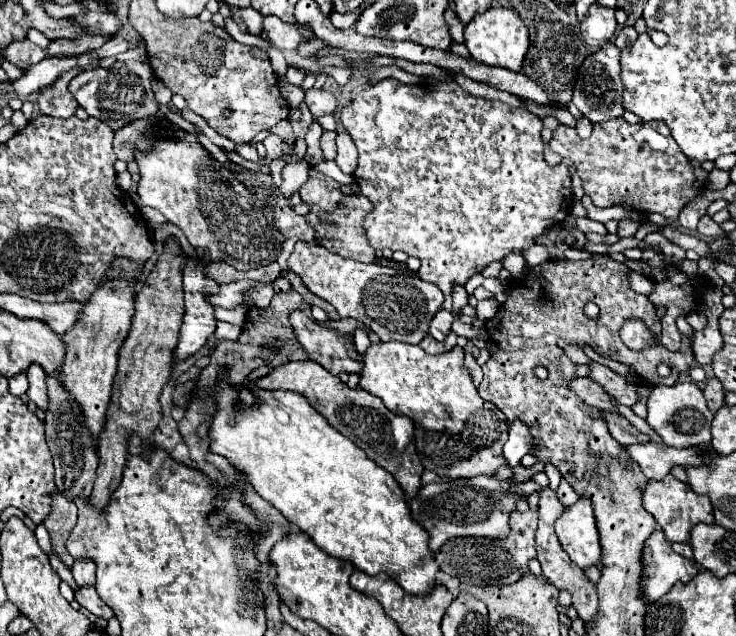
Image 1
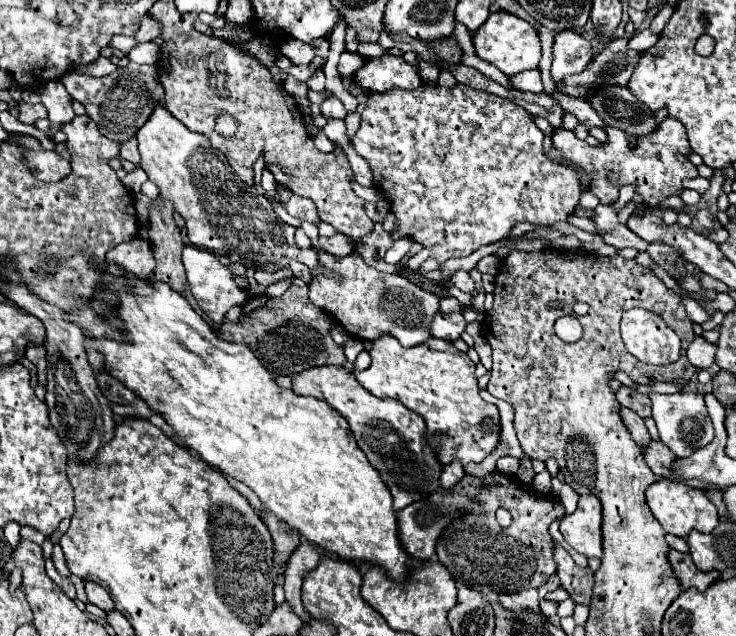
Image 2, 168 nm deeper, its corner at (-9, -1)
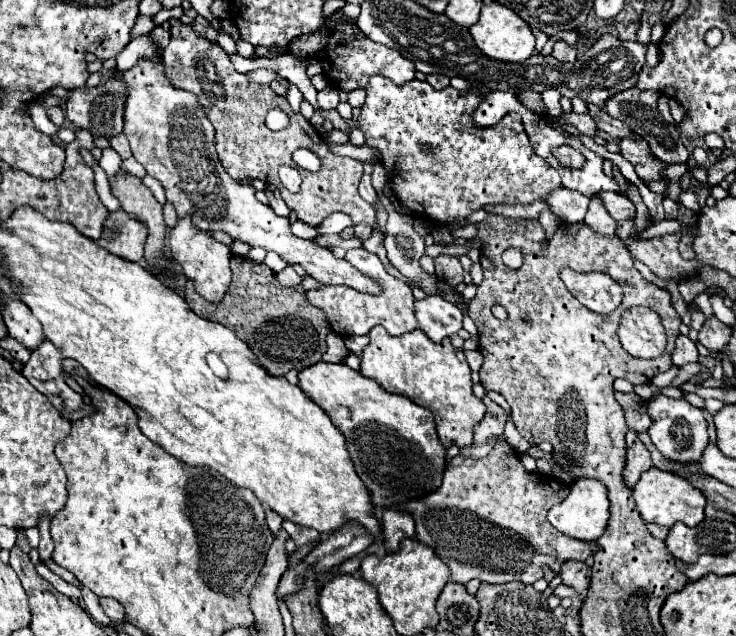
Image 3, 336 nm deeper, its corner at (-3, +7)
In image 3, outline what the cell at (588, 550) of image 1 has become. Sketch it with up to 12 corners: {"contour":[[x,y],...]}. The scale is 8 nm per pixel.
{"contour":[[572,482],[548,510],[548,522],[570,538],[596,542],[610,518],[606,486]]}

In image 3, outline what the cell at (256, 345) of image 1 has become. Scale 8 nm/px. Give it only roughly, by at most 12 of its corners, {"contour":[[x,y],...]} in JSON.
{"contour":[[232,256],[220,302],[184,300],[248,344],[272,376],[308,368],[332,328],[300,284]]}

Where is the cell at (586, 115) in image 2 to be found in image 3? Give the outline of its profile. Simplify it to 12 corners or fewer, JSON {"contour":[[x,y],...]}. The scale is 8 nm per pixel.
{"contour":[[590,106],[588,114],[598,128],[616,138],[636,138],[622,120],[602,108]]}

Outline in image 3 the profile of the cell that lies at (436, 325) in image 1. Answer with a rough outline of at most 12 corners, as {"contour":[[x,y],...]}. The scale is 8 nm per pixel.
{"contour":[[442,296],[414,302],[418,328],[442,342],[462,328],[462,312]]}

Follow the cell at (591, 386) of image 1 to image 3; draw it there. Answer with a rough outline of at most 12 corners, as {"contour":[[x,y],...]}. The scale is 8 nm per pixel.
{"contour":[[626,434],[624,484],[634,488],[640,474],[652,468],[650,452],[638,434]]}

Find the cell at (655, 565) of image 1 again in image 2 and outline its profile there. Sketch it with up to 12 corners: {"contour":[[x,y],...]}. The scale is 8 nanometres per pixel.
{"contour":[[668,550],[682,590],[706,590],[720,572],[700,572],[692,558]]}

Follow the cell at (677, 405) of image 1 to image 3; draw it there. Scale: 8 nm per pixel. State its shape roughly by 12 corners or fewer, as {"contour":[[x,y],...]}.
{"contour":[[682,398],[648,404],[648,434],[664,458],[700,462],[706,420]]}

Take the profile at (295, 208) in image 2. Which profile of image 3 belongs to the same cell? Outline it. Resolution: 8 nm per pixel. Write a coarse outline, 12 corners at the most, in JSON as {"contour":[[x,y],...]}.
{"contour":[[300,222],[290,226],[292,234],[298,238],[318,236],[316,228]]}

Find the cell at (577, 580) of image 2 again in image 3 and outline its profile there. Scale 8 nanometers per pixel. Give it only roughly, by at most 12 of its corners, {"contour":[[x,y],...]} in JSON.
{"contour":[[568,562],[560,570],[566,586],[578,594],[590,586],[590,566]]}

